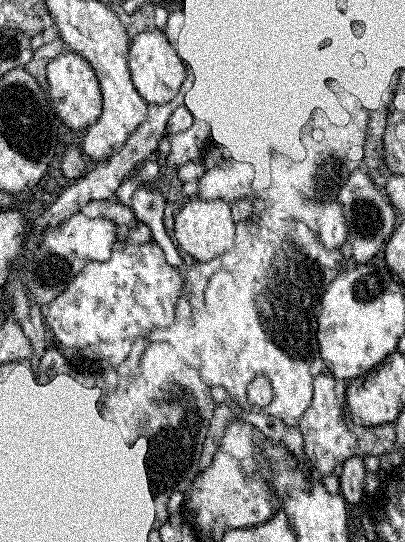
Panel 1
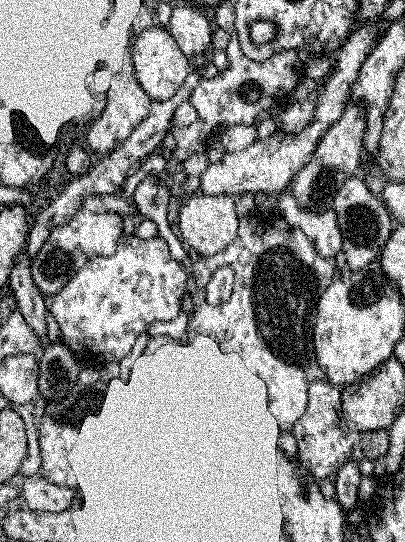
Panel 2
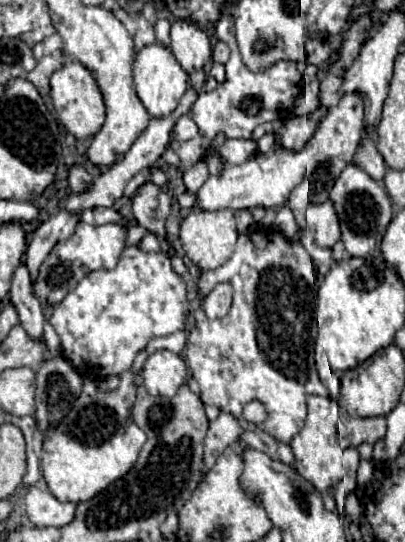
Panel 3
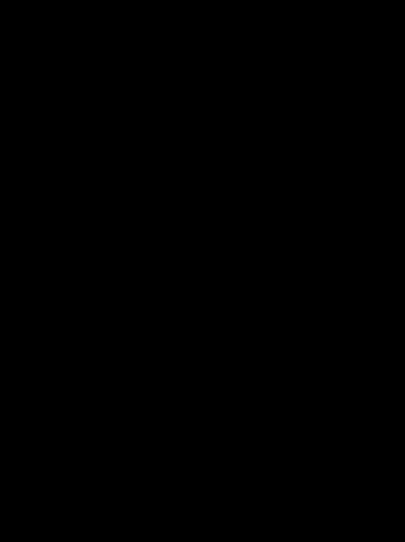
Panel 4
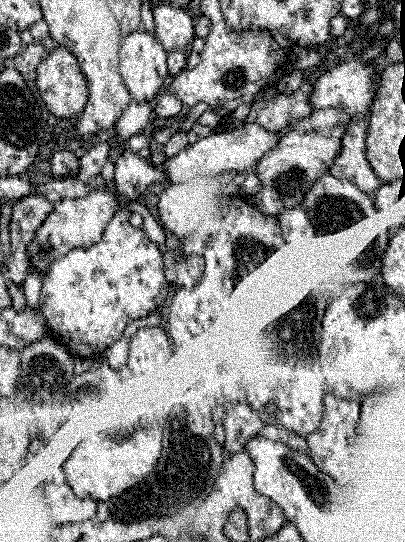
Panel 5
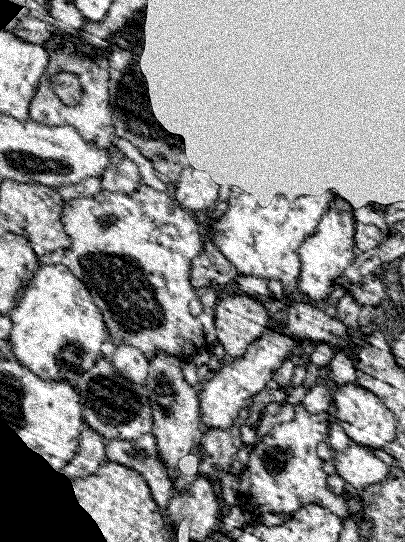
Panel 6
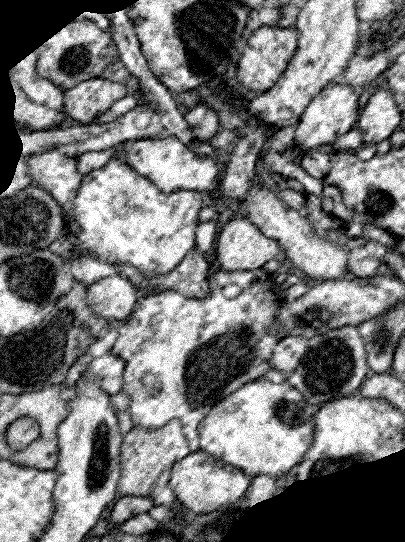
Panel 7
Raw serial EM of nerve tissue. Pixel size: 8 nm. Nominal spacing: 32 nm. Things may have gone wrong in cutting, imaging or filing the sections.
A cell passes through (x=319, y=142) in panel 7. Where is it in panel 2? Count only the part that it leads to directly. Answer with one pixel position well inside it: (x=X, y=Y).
(x=161, y=69)

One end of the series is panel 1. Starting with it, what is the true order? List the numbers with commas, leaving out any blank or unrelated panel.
1, 2, 3, 5, 6, 7

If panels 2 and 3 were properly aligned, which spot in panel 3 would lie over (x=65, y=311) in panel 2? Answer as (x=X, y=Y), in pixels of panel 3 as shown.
(x=65, y=325)

